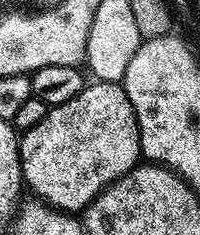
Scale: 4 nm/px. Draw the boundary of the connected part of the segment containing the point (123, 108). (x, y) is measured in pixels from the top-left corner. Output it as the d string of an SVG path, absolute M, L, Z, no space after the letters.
M100 81L86 82L85 88L75 97L71 97L71 101L63 101L63 105L49 108L49 112L43 117L43 121L39 121L39 125L35 125L31 129L27 129L20 136L21 145L21 177L26 188L29 187L34 191L36 198L40 202L64 213L81 213L85 208L97 198L97 195L106 187L110 187L116 179L122 179L132 167L138 166L141 159L141 138L139 137L139 125L135 117L135 109L131 105L131 97L127 97L124 86L121 83L103 83Z

